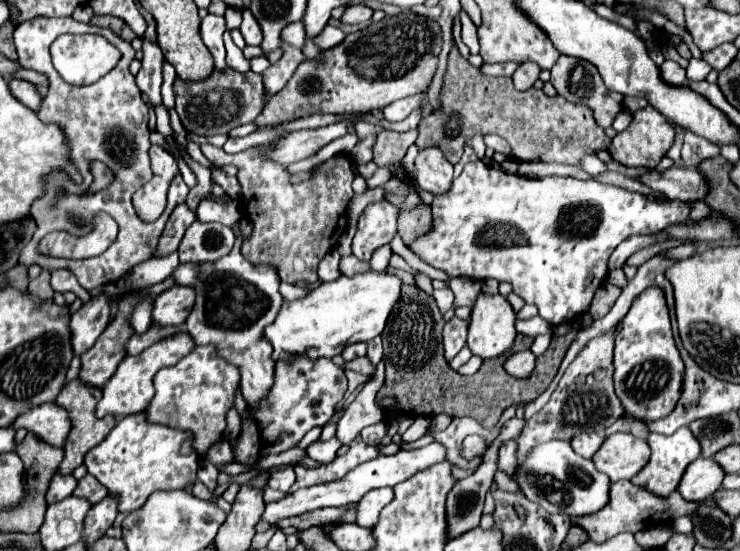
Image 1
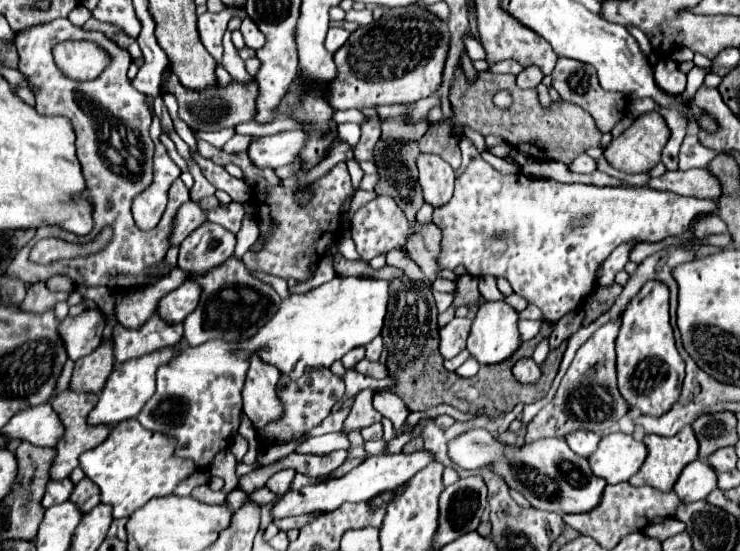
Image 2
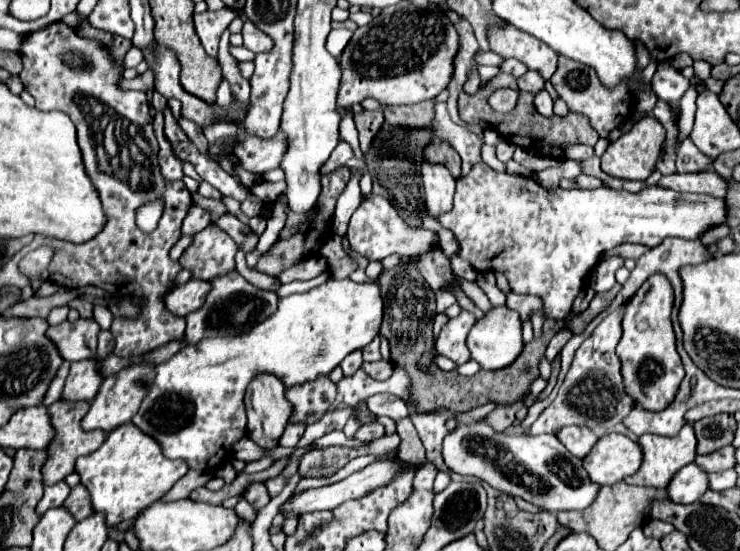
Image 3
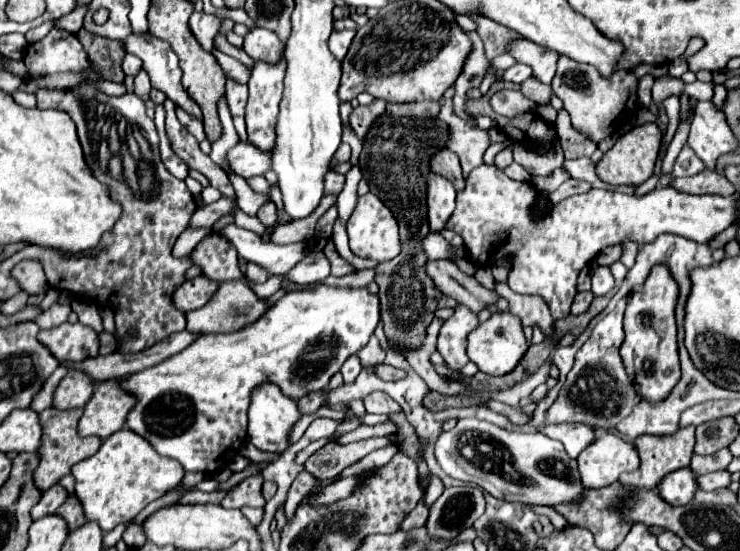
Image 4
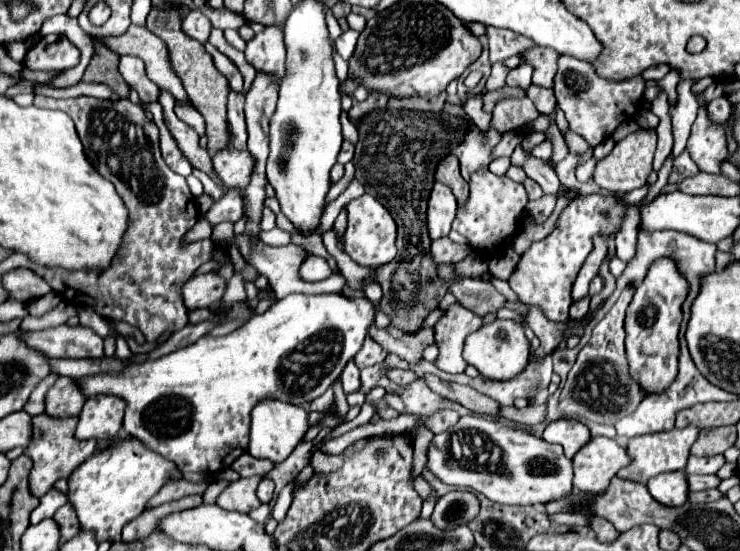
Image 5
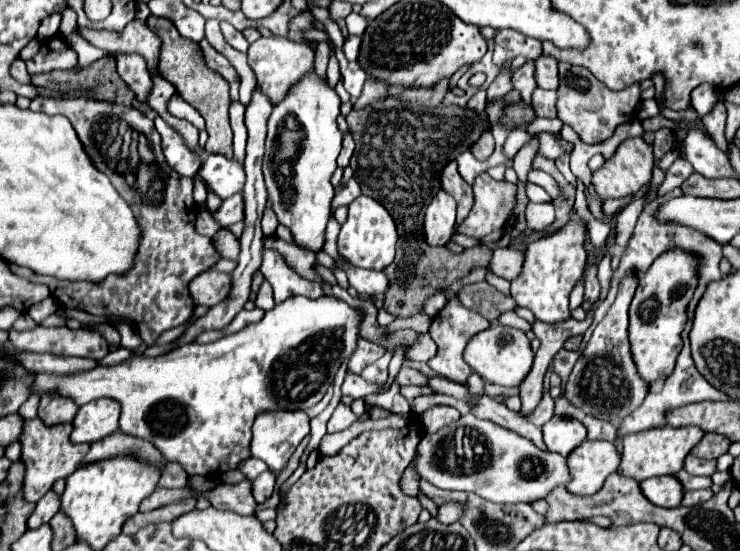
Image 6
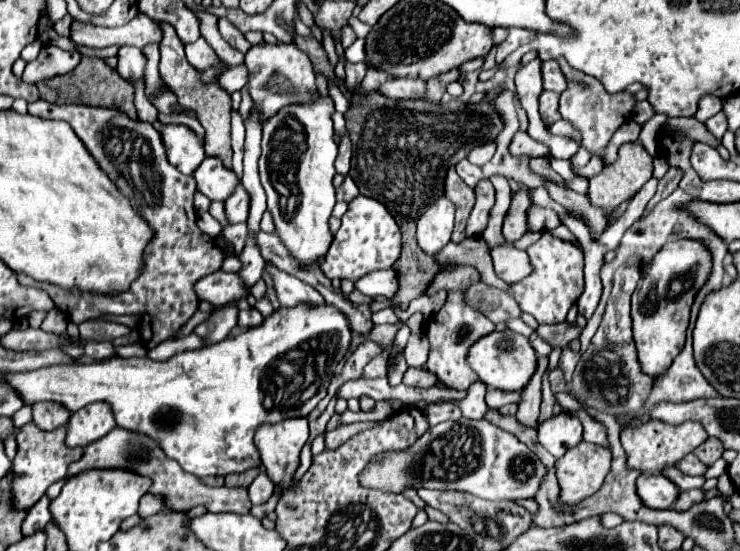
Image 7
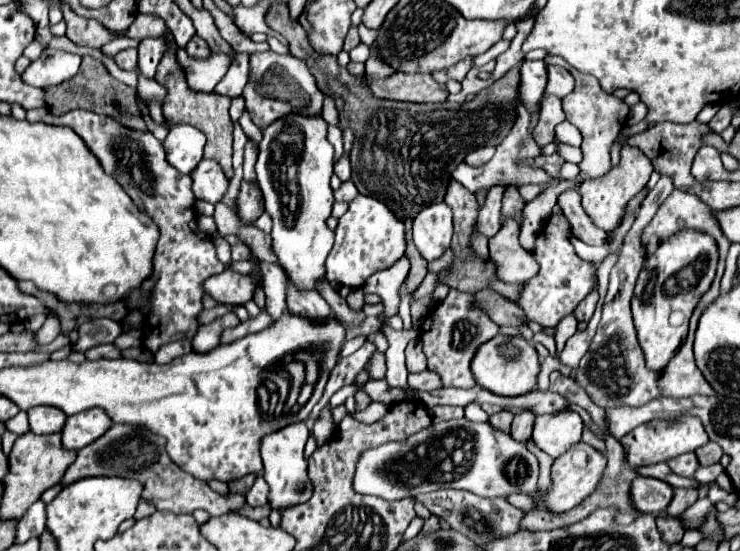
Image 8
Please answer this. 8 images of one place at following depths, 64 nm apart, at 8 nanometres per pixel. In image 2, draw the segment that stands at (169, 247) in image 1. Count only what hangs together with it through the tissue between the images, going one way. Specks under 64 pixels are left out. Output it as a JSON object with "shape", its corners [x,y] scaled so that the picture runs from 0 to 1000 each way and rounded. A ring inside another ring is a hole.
{"shape":[[[251,367],[251,370],[243,377],[241,392],[238,392],[238,414],[235,414],[232,428],[230,428],[232,446],[241,446],[251,428],[257,428],[259,414],[268,414],[268,410],[276,407],[276,403],[278,403],[278,399],[276,399],[273,377],[270,377],[268,370],[262,370],[262,367]]]}

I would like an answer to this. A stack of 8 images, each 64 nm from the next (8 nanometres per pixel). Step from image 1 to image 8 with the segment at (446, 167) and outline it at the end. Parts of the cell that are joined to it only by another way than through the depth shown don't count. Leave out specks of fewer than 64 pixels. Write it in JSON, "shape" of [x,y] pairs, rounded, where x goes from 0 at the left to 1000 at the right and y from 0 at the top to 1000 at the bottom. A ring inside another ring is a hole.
{"shape":[[[595,367],[584,370],[576,388],[559,396],[559,443],[568,461],[584,475],[592,472],[611,436],[611,381]]]}

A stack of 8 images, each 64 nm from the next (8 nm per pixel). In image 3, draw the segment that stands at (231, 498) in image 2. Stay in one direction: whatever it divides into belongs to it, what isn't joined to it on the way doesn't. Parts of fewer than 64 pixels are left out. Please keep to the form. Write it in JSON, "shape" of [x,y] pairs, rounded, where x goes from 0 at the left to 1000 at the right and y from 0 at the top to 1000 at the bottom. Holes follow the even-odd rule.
{"shape":[[[324,904],[322,915],[318,918],[316,926],[328,942],[332,942],[339,951],[345,946],[347,938],[347,926],[330,904]]]}

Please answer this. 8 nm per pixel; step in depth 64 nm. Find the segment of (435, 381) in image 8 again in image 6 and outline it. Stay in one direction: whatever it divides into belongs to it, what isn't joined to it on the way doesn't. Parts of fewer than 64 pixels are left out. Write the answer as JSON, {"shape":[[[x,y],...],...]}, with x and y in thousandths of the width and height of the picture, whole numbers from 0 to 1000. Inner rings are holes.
{"shape":[[[543,664],[543,672],[541,672],[541,679],[538,679],[535,693],[538,693],[541,701],[546,701],[546,697],[562,697],[562,701],[576,701],[576,697],[578,697],[578,682],[573,682],[570,675],[565,675],[565,672],[559,672],[559,668]]]}

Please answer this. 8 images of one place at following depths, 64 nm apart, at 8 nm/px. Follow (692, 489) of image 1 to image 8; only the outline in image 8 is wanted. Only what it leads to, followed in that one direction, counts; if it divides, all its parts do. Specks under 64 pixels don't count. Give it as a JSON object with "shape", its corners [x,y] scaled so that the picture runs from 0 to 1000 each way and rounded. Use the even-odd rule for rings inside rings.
{"shape":[[[859,864],[851,886],[854,918],[868,933],[892,933],[900,926],[903,907],[908,907],[908,886],[895,871]]]}

